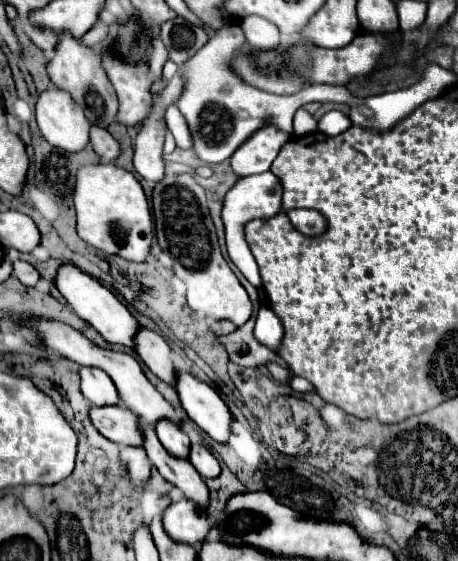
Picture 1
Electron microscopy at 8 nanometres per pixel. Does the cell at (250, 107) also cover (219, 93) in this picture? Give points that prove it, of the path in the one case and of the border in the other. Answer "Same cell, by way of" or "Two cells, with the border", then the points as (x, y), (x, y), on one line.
Same cell, by way of (236, 97)

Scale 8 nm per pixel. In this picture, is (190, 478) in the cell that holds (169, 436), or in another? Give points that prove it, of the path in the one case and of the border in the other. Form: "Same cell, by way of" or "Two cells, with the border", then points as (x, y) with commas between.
Two cells, with the border (155, 428), (157, 438), (168, 453), (176, 456), (176, 459), (189, 460)

